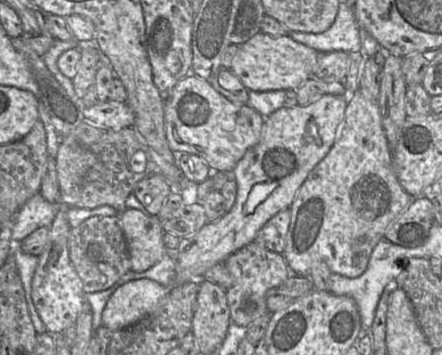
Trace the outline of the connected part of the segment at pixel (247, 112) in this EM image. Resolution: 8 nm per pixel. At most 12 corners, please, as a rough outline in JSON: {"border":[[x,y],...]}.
{"border":[[190,73],[165,97],[175,154],[232,173],[265,117]]}

